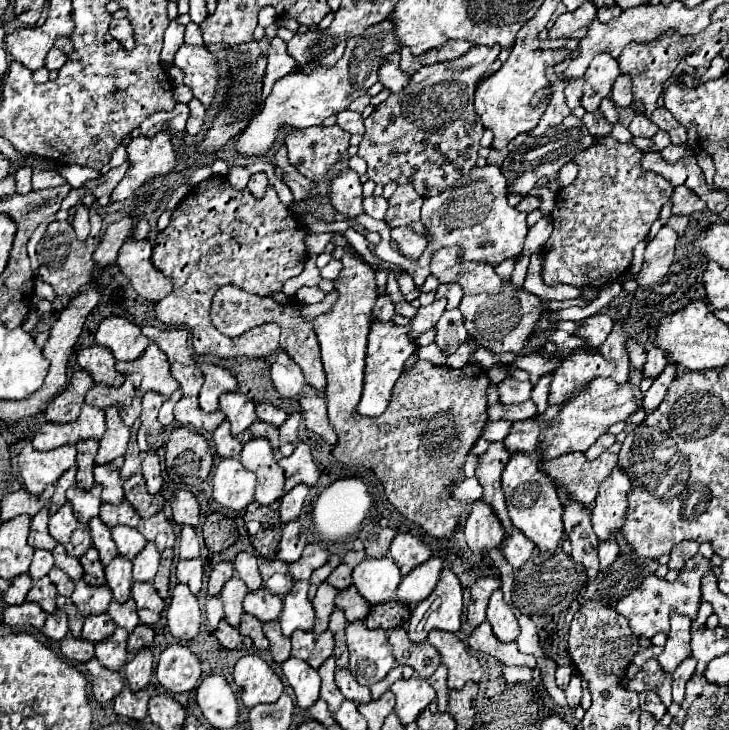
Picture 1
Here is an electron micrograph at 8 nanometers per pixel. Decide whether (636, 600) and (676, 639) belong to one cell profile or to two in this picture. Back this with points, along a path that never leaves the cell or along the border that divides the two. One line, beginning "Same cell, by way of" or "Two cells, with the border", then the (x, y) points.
Two cells, with the border (666, 634), (668, 633), (668, 630), (670, 628), (670, 614), (672, 610), (677, 610), (679, 613), (682, 613), (683, 615), (691, 616), (693, 622)

